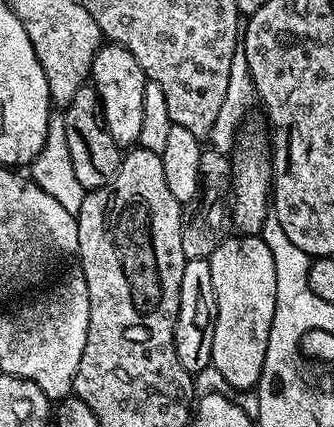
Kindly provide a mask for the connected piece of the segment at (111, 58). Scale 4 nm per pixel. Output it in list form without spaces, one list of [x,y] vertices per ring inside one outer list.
[[[104,44],[94,56],[90,82],[96,87],[96,97],[106,132],[110,132],[110,140],[114,140],[114,144],[121,148],[135,147],[142,136],[142,103],[148,81],[142,72],[142,64],[134,60],[134,56],[125,46]]]

